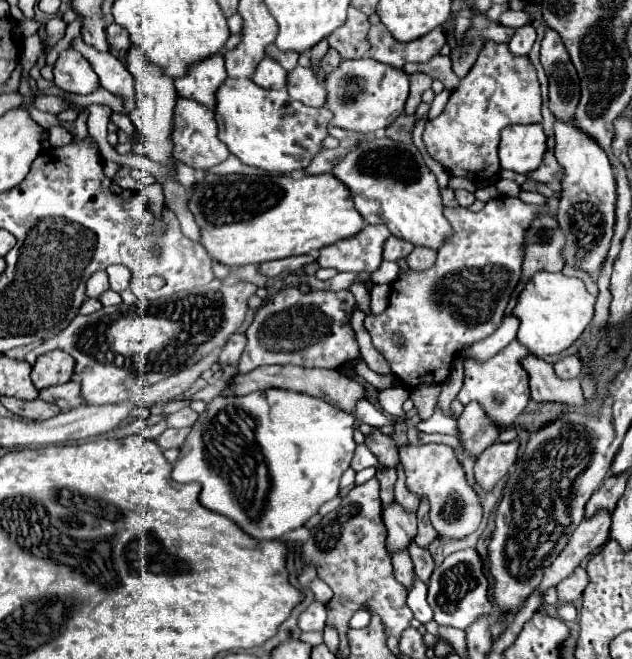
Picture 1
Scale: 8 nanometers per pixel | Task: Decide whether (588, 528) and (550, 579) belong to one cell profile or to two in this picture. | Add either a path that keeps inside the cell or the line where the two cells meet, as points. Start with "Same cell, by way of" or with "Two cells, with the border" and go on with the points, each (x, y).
Same cell, by way of (566, 553)

